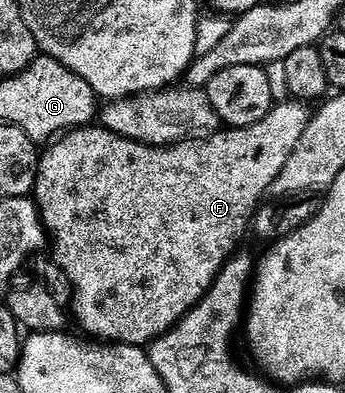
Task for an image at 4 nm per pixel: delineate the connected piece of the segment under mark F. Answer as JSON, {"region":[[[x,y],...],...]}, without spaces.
{"region":[[[287,101],[288,103],[277,102],[273,107],[268,110],[266,117],[262,117],[262,121],[258,121],[254,125],[249,127],[233,127],[231,129],[220,129],[215,133],[205,134],[203,137],[189,137],[181,142],[171,145],[153,145],[150,143],[142,143],[139,139],[127,139],[121,135],[116,135],[115,132],[109,131],[107,127],[103,125],[89,125],[87,127],[77,127],[57,138],[55,142],[51,144],[52,147],[47,152],[46,150],[40,156],[40,165],[36,169],[36,190],[34,192],[34,202],[36,204],[36,210],[40,213],[40,222],[44,225],[47,238],[52,238],[52,251],[56,264],[64,270],[66,277],[72,282],[72,302],[74,304],[74,319],[75,322],[80,322],[80,327],[85,336],[91,337],[96,341],[103,341],[105,343],[129,343],[131,347],[144,347],[151,344],[153,339],[157,339],[158,336],[164,335],[169,329],[177,323],[188,310],[194,306],[194,304],[206,294],[209,288],[212,287],[212,282],[216,279],[216,275],[224,267],[225,263],[232,258],[236,247],[240,243],[240,238],[244,235],[244,230],[249,230],[250,220],[253,218],[254,212],[261,204],[260,197],[269,189],[273,188],[276,179],[282,173],[282,169],[286,167],[286,161],[290,161],[290,153],[294,153],[294,149],[298,145],[298,141],[302,141],[302,133],[306,133],[306,125],[310,118],[310,110],[308,111],[309,104],[304,101]]]}

